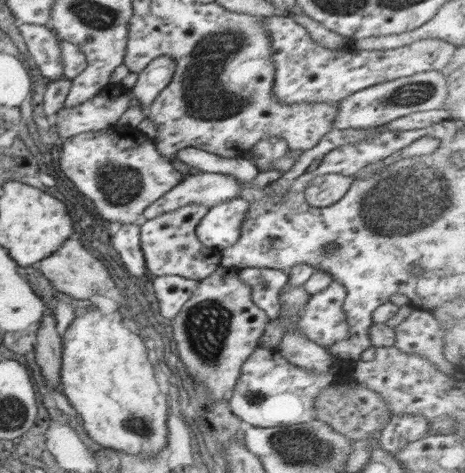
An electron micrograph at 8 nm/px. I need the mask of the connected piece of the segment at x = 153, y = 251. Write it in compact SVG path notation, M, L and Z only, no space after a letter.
M192 203L180 206L141 224L141 249L144 260L146 260L147 270L157 277L176 275L197 281L201 281L216 271L218 265L221 264L220 259L210 258L214 254L214 248L206 247L196 234L196 227L198 227L200 219L206 215L207 209L202 203Z

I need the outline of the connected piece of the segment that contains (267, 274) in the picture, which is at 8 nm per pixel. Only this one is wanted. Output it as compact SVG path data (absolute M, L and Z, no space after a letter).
M252 267L239 269L238 277L250 285L252 301L266 312L270 321L280 316L280 291L288 283L288 272Z

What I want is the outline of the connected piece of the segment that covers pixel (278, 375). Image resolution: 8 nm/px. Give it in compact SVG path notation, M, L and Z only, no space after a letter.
M258 348L242 364L241 375L236 386L230 392L227 404L231 412L238 416L245 426L258 428L274 428L279 425L292 427L295 424L305 424L316 419L315 400L318 391L327 385L324 384L324 373L316 371L306 371L282 356L276 348Z

